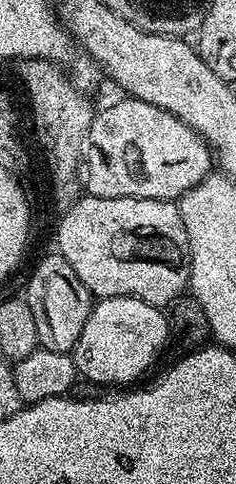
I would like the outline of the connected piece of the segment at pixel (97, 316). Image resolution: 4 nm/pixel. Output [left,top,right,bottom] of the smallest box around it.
[71,297,171,387]

